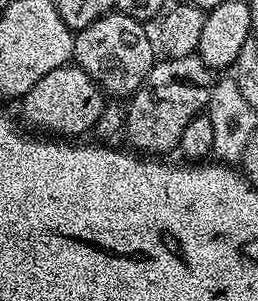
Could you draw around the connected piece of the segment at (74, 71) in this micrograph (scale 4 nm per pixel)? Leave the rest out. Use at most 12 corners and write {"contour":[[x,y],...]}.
{"contour":[[75,64],[48,72],[21,99],[45,133],[95,127],[106,94]]}

